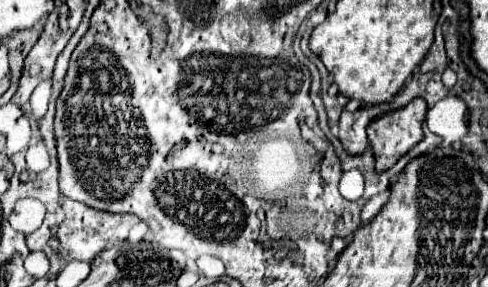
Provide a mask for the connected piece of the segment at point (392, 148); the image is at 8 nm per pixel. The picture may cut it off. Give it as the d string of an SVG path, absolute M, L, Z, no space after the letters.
M414 98L414 102L406 104L402 110L392 110L386 114L380 114L368 124L368 140L372 144L374 156L376 156L376 170L384 172L390 166L394 166L412 146L416 146L422 140L422 124L426 120L426 100Z

